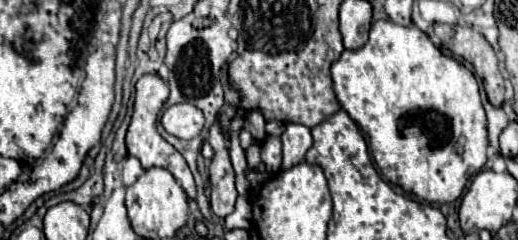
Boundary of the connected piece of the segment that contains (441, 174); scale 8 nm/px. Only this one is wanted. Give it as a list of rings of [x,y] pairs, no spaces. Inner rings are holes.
[[[385,19],[375,21],[367,43],[357,51],[345,49],[331,65],[331,77],[341,109],[367,133],[372,158],[389,183],[429,203],[451,203],[461,197],[469,177],[485,165],[489,143],[479,85],[467,67],[441,55],[415,25],[403,27]]]

